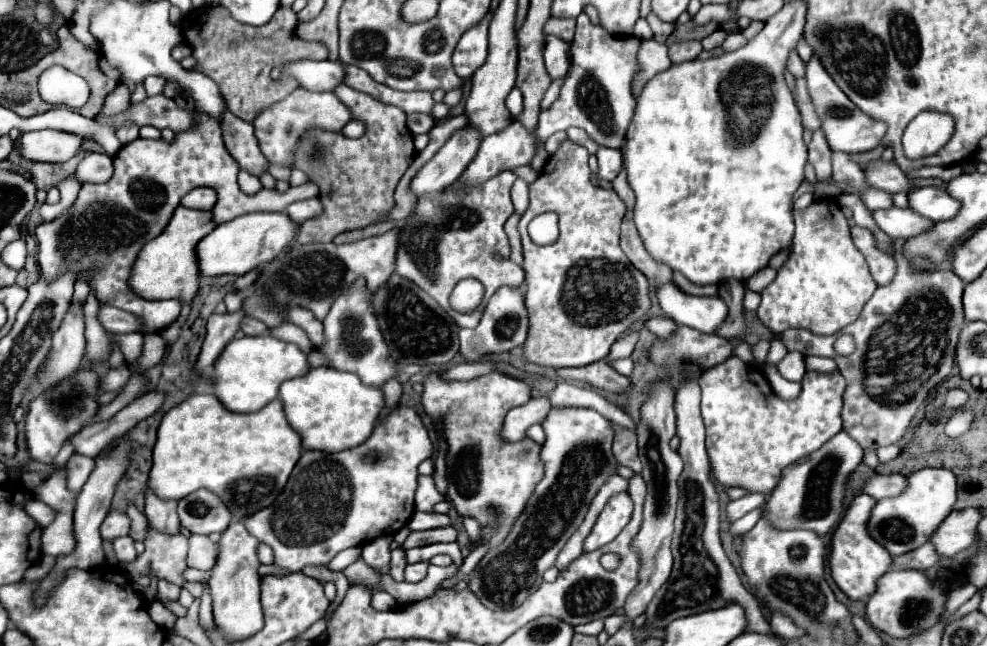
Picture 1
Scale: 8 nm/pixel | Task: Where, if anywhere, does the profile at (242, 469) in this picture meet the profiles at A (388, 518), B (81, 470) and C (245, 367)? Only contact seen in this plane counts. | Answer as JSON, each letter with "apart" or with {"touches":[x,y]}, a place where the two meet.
{"A":{"touches":[280,492]},"B":"apart","C":{"touches":[239,412]}}

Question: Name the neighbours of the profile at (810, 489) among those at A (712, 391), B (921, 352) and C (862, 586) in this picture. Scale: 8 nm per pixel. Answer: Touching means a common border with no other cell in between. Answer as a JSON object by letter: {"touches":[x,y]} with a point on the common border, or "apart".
{"A":{"touches":[802,459]},"B":{"touches":[854,439]},"C":{"touches":[840,522]}}

